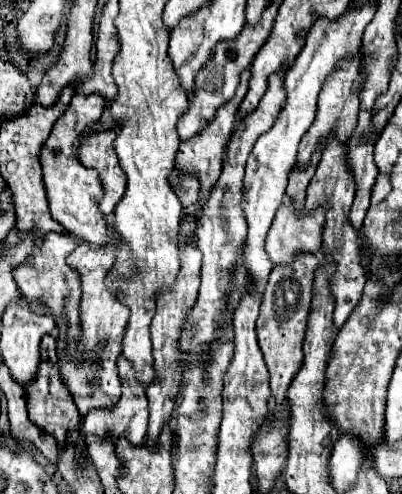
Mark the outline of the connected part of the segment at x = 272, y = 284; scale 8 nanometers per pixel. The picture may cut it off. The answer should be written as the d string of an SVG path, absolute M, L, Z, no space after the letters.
M299 255L291 265L271 271L263 295L261 313L257 319L257 337L263 361L269 369L269 385L277 405L287 397L287 387L303 363L303 339L307 329L309 305L313 299L313 265L311 255Z

